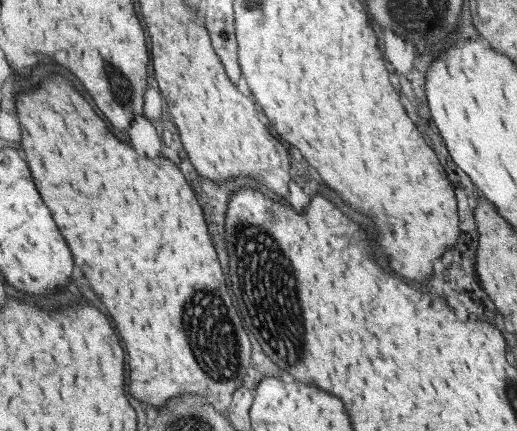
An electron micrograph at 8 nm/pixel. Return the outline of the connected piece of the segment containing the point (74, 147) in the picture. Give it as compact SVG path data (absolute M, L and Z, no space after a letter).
M54 73L54 77L50 77L50 79L46 79L36 91L20 95L16 99L16 107L18 107L16 113L18 113L18 119L20 119L20 129L22 129L22 141L18 143L18 146L19 148L24 147L25 160L28 163L39 194L46 201L46 207L50 209L58 229L62 231L62 235L64 235L64 239L66 239L66 243L68 243L68 247L74 255L76 265L86 273L86 277L88 275L92 277L92 281L88 281L88 285L100 297L104 307L110 311L110 317L114 319L116 329L118 329L118 333L124 341L126 355L128 355L128 369L130 369L130 375L128 375L130 395L134 399L140 399L140 401L152 405L152 407L162 407L170 397L184 395L184 393L198 393L198 395L206 397L210 401L210 405L214 405L220 413L224 413L230 405L230 399L232 399L234 391L244 383L246 369L250 365L250 339L248 339L248 333L242 325L240 313L234 307L232 295L226 287L226 279L224 279L224 273L220 269L216 249L212 247L208 227L206 227L206 221L204 221L204 215L202 215L202 207L198 205L194 190L190 189L190 185L186 183L180 169L164 157L158 157L158 159L152 159L152 161L146 159L146 157L138 157L138 153L128 143L120 141L108 129L108 125L94 111L94 107L84 99L84 95L78 93L78 89L72 85L72 81L58 75L58 73Z

